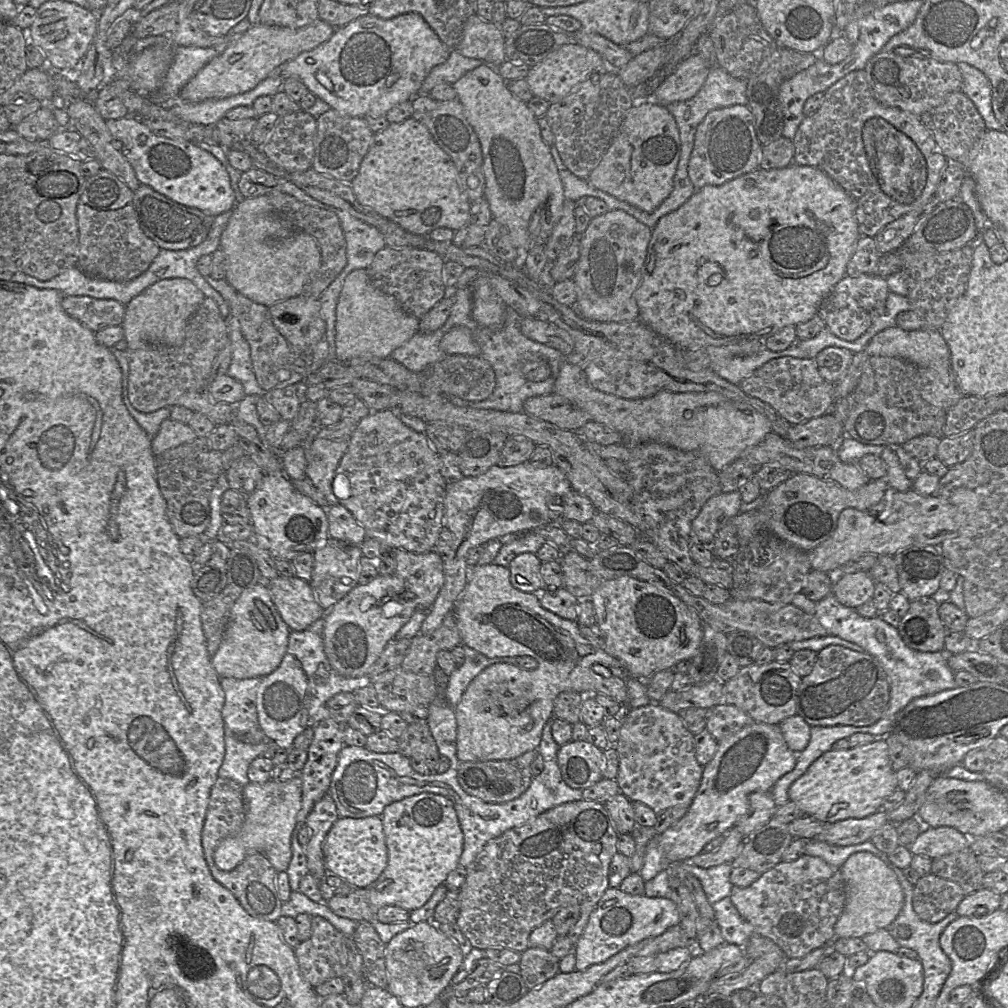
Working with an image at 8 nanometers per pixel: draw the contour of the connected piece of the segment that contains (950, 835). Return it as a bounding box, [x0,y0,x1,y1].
[906,827,970,859]

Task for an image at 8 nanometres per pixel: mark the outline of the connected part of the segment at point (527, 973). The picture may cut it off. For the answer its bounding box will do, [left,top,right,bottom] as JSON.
[519,947,559,990]

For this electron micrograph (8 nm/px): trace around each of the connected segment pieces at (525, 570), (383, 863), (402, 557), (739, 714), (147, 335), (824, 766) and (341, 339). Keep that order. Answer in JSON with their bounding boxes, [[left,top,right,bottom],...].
[[508,553,545,593],[323,817,388,887],[394,549,444,597],[706,703,755,742],[121,278,205,350],[788,738,898,824],[334,269,419,362]]

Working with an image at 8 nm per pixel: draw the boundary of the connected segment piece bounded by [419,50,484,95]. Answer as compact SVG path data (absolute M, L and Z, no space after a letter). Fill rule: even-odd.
M451 50L447 60L432 68L424 79L419 94L428 95L431 89L440 83L453 85L467 72L475 69L484 62L479 59L468 58L457 50Z

